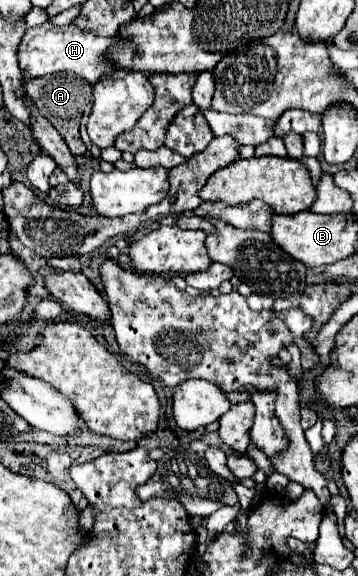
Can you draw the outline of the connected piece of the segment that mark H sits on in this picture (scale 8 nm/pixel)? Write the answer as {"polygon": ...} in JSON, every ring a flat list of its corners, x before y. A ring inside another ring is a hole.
{"polygon":[[45,22,35,28,27,28,19,48,19,68,25,76,37,78,45,74,55,74,55,72,73,72,77,76,83,76,91,84,95,84,101,74,109,74,115,66,105,60,105,52,115,48,119,44,117,38,97,38,87,30,79,30,75,24,65,24,65,26,55,26,53,22]]}

